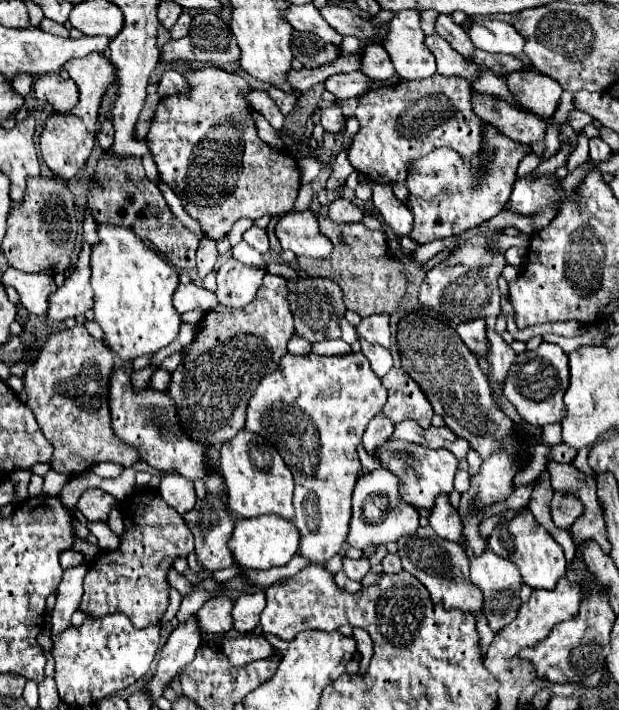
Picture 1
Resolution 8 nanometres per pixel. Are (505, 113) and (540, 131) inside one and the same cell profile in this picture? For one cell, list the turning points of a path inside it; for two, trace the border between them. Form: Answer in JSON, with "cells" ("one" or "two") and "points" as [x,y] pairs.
{"cells":"one","points":[[539,130]]}

